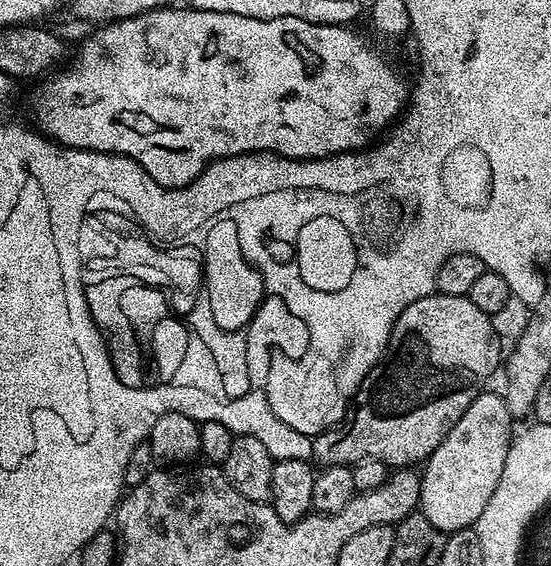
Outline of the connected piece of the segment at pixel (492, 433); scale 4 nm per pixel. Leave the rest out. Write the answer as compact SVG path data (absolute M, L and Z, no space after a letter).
M481 390L470 401L462 417L458 417L454 429L450 429L450 433L441 441L438 449L434 449L434 453L428 456L422 467L419 510L426 517L426 521L430 521L430 525L445 533L475 525L478 517L482 517L482 509L486 509L486 501L490 501L494 489L498 489L498 481L502 477L502 465L506 465L506 453L514 438L514 430L512 431L514 420L507 411L503 394L496 392L495 395L488 390Z

